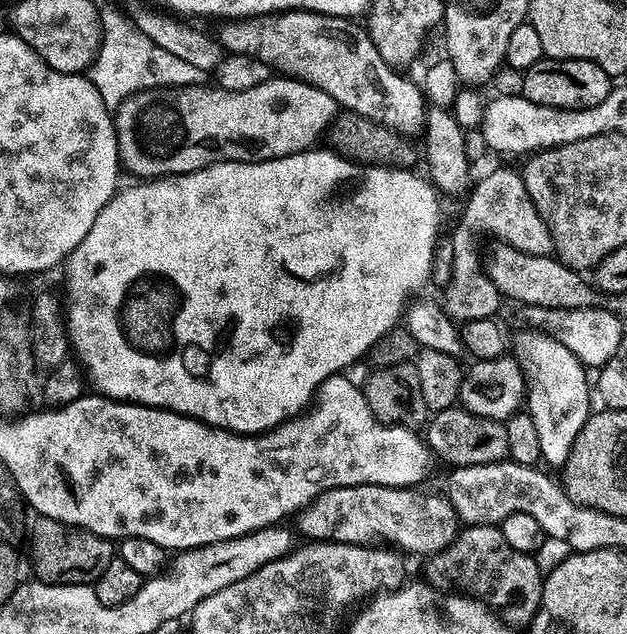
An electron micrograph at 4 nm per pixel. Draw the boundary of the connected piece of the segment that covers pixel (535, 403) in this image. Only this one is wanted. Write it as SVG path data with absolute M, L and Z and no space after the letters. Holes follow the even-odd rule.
M526 329L514 339L514 357L526 376L526 412L538 431L540 458L549 468L563 468L570 457L574 441L586 425L590 414L588 407L588 375L583 363L558 341L535 329ZM552 466L552 467L551 467Z

